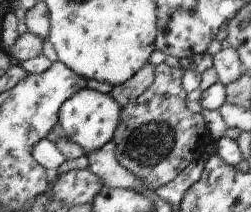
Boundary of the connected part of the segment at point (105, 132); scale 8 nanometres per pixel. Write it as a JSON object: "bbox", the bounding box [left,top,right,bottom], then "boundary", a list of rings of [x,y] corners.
{"bbox":[60,87,121,157],"boundary":[[[88,87],[73,94],[61,108],[60,126],[64,128],[70,141],[75,142],[84,150],[88,157],[90,152],[100,150],[114,138],[117,126],[121,122],[121,105],[111,94],[101,93]]]}

